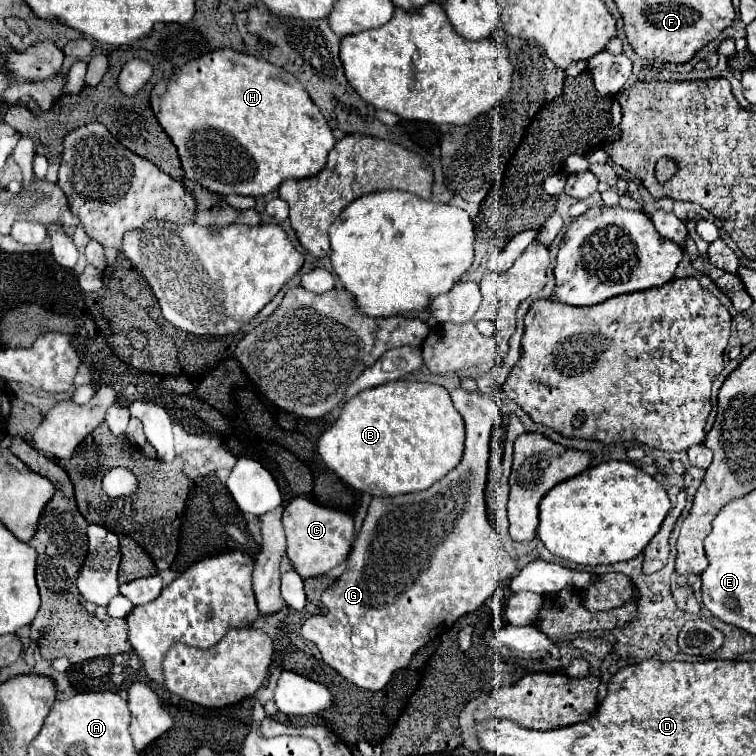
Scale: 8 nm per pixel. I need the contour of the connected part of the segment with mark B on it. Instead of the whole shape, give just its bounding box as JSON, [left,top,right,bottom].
[318,379,464,497]

